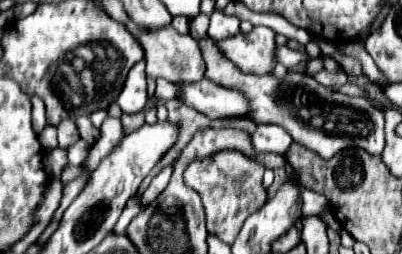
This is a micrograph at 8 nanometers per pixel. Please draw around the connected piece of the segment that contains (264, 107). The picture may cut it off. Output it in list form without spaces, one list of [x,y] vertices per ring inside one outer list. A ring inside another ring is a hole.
[[[210,36],[200,38],[198,46],[206,62],[206,78],[210,78],[212,82],[224,88],[236,88],[238,92],[242,92],[246,96],[246,102],[250,104],[254,122],[282,126],[286,132],[290,132],[290,136],[296,142],[300,142],[302,146],[310,148],[312,152],[320,154],[326,160],[344,148],[362,148],[376,156],[382,154],[384,150],[384,112],[372,106],[370,100],[346,96],[342,92],[324,88],[312,76],[298,72],[298,70],[288,70],[284,78],[278,78],[274,74],[256,76],[256,74],[240,72],[222,54],[218,44]]]

